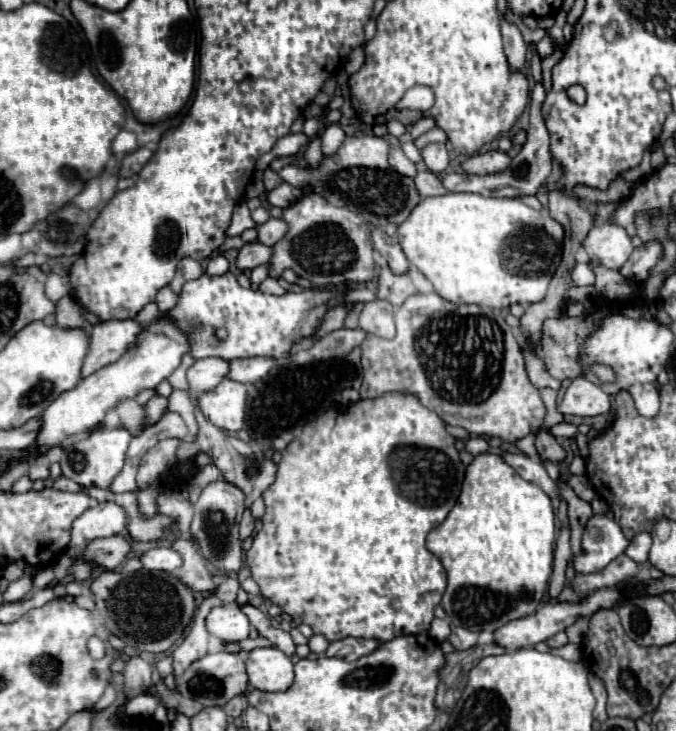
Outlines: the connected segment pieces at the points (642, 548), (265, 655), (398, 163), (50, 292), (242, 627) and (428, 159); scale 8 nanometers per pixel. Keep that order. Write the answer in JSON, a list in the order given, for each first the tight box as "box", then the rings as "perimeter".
[{"box":[626,533,652,563],"perimeter":[[[638,533],[638,535],[630,541],[630,545],[628,545],[628,549],[626,549],[626,555],[628,555],[630,559],[634,559],[636,563],[646,563],[646,561],[648,561],[648,555],[650,555],[650,547],[652,547],[652,537],[650,537],[650,533]]]},{"box":[246,649,294,691],"perimeter":[[[254,649],[246,655],[250,685],[258,691],[288,691],[294,681],[294,663],[280,649]]]},{"box":[388,143,416,177],"perimeter":[[[392,143],[392,145],[390,145],[390,155],[388,155],[388,159],[390,159],[390,165],[392,165],[400,175],[408,175],[408,177],[414,177],[414,175],[416,175],[416,167],[414,167],[414,163],[404,155],[400,143]]]},{"box":[46,273,70,303],"perimeter":[[[50,273],[48,275],[48,281],[46,281],[46,297],[50,299],[50,301],[54,301],[54,303],[58,303],[62,297],[66,297],[70,291],[68,291],[68,285],[66,285],[66,281],[60,277],[60,275],[56,275],[56,273]]]},{"box":[206,605,250,641],"perimeter":[[[234,605],[214,607],[206,617],[206,627],[214,637],[220,637],[224,641],[240,641],[250,633],[250,621]]]},{"box":[422,143,448,173],"perimeter":[[[428,143],[424,149],[422,149],[422,157],[424,157],[424,163],[430,171],[434,173],[442,173],[446,167],[448,167],[448,149],[444,143]]]}]

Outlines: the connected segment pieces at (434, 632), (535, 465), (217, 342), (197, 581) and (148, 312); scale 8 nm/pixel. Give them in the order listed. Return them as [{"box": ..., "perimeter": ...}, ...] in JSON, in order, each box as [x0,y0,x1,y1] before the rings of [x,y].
[{"box":[428,619,450,643],"perimeter":[[[434,619],[432,625],[430,625],[428,635],[430,635],[432,639],[436,639],[438,643],[442,643],[444,639],[450,637],[450,625],[448,625],[444,619]]]},{"box":[502,451,556,497],"perimeter":[[[508,451],[502,453],[502,459],[504,459],[508,465],[512,465],[512,467],[518,471],[520,477],[524,477],[526,481],[536,483],[536,485],[542,487],[550,497],[556,497],[556,485],[554,485],[554,481],[548,477],[548,473],[546,473],[546,469],[542,467],[540,461],[530,459],[530,457],[526,457],[526,455],[520,455],[520,453],[508,453]]]},{"box":[168,273,336,359],"perimeter":[[[224,273],[220,277],[212,277],[212,275],[202,275],[196,281],[188,281],[182,287],[180,293],[180,301],[178,305],[168,311],[168,317],[176,319],[176,323],[188,333],[190,337],[190,355],[194,355],[196,359],[202,357],[222,357],[222,359],[238,359],[238,357],[284,357],[290,351],[290,345],[294,341],[298,341],[300,337],[310,335],[324,311],[326,311],[326,301],[330,299],[330,295],[334,295],[336,289],[332,291],[302,291],[302,293],[292,293],[288,291],[286,295],[266,295],[262,291],[252,291],[252,289],[244,289],[238,281],[234,273]]]},{"box":[172,539,216,593],"perimeter":[[[176,539],[172,543],[172,549],[176,549],[184,559],[184,565],[180,567],[180,575],[182,575],[182,581],[186,585],[190,585],[194,591],[200,591],[200,593],[216,589],[202,555],[188,539]]]},{"box":[136,303,160,325],"perimeter":[[[148,303],[140,313],[138,313],[138,317],[136,317],[136,321],[140,323],[140,325],[148,325],[148,323],[152,323],[156,317],[160,315],[160,311],[158,311],[158,307],[156,307],[156,303]]]}]

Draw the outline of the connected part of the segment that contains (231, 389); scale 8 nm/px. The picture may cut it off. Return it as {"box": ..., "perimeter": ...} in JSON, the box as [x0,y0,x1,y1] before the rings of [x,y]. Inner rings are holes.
{"box":[198,379,246,431],"perimeter":[[[224,379],[216,389],[198,397],[202,413],[220,429],[240,431],[246,425],[246,385]]]}

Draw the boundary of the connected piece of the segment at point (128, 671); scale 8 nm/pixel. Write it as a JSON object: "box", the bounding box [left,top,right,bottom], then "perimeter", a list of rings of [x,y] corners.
{"box":[124,653,152,699],"perimeter":[[[142,653],[132,655],[126,661],[124,681],[126,681],[126,693],[128,693],[130,699],[144,693],[146,689],[150,689],[150,685],[152,685],[152,665]]]}

